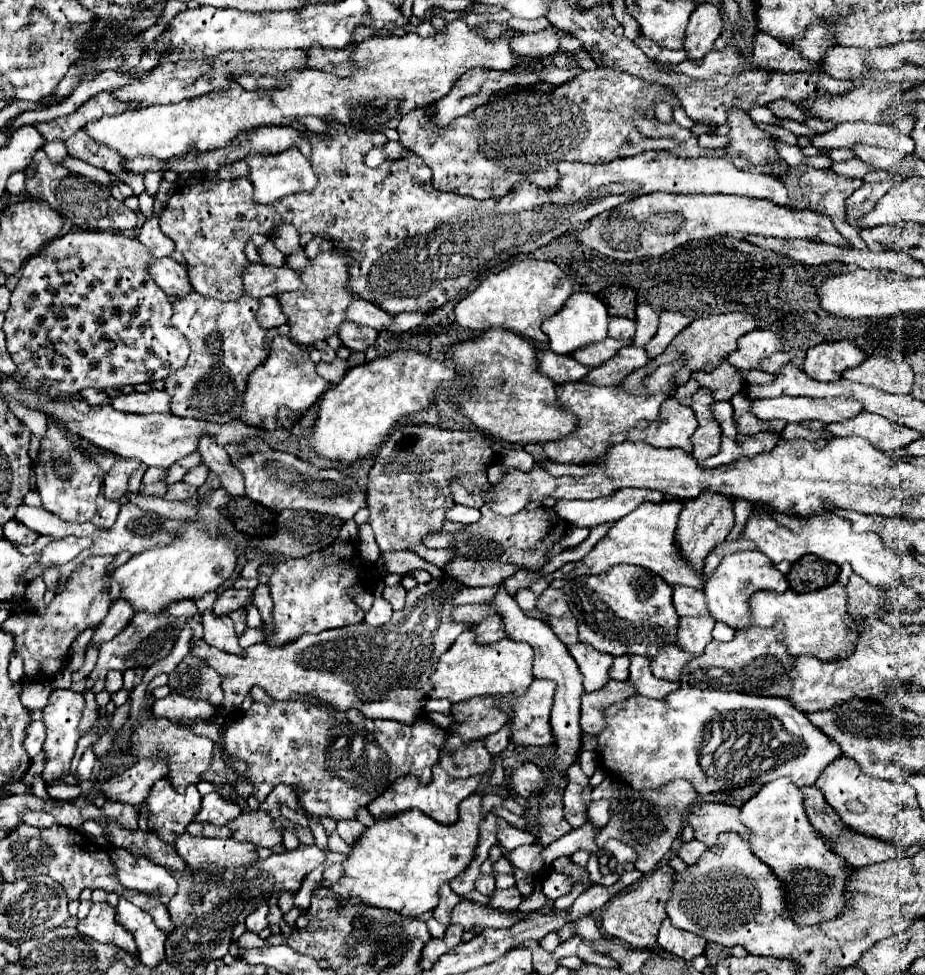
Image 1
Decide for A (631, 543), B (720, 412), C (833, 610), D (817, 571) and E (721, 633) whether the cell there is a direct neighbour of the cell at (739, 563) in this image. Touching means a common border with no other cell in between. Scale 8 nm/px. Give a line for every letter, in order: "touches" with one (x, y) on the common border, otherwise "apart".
A: touches (722, 559)
B: apart
C: touches (758, 591)
D: touches (788, 582)
E: touches (727, 625)

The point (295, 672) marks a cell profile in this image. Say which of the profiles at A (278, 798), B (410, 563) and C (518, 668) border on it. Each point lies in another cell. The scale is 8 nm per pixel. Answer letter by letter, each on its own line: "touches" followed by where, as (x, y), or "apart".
A: apart
B: touches (438, 579)
C: touches (439, 658)

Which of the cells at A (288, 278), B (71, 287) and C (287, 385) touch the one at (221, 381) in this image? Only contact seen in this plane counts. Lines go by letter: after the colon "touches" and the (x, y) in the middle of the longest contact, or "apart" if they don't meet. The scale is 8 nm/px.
A: touches (251, 297)
B: touches (183, 335)
C: touches (253, 369)

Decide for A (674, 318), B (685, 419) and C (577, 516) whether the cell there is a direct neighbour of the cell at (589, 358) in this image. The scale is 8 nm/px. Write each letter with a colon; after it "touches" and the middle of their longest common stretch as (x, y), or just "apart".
A: apart
B: apart
C: apart

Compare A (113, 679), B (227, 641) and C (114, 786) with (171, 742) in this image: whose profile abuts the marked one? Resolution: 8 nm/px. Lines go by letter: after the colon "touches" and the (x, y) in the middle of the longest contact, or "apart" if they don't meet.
A: apart
B: apart
C: touches (160, 758)

